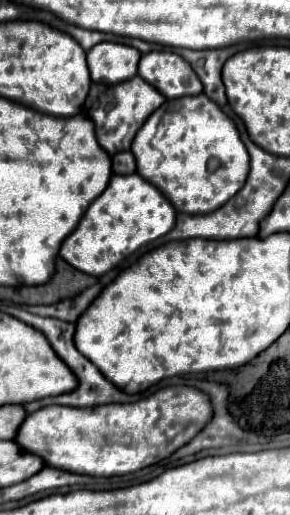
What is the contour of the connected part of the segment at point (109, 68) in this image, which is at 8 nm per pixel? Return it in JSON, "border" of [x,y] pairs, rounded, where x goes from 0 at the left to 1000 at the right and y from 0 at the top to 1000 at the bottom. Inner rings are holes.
{"border":[[[348,82],[300,101],[300,128],[321,159],[403,163],[472,144],[486,101],[403,82]]]}

